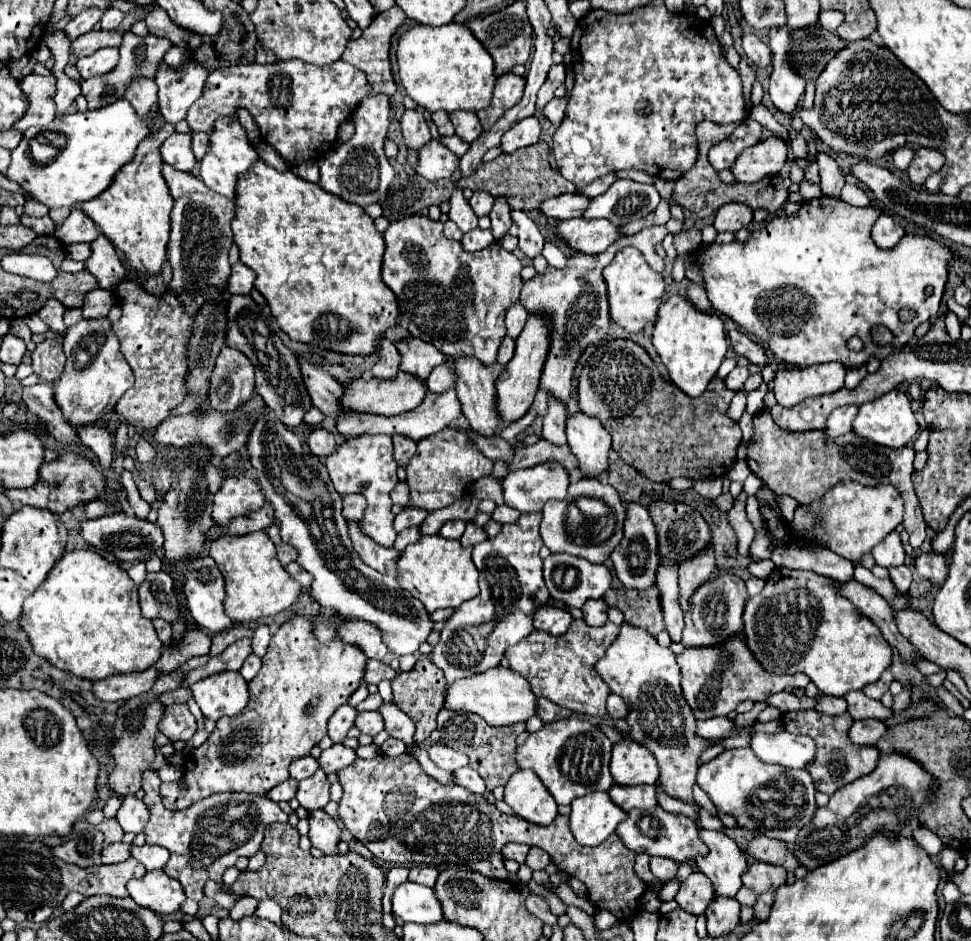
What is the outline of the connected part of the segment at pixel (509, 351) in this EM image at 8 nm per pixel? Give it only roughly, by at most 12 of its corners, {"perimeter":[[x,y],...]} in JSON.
{"perimeter":[[505,336],[499,346],[497,362],[507,364],[513,358],[515,342]]}

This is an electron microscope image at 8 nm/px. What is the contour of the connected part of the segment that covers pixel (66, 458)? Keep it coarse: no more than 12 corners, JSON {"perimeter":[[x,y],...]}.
{"perimeter":[[77,452],[41,466],[25,506],[61,514],[107,494],[105,476]]}

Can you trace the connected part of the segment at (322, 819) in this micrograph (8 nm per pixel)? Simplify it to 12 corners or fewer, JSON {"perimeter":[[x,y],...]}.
{"perimeter":[[325,810],[309,814],[311,844],[337,854],[337,822]]}

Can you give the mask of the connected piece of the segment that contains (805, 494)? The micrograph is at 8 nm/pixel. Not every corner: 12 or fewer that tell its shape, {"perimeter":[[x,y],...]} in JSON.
{"perimeter":[[755,414],[747,464],[799,504],[853,480],[893,484],[919,548],[927,524],[913,490],[913,448],[855,432],[789,434]]}

